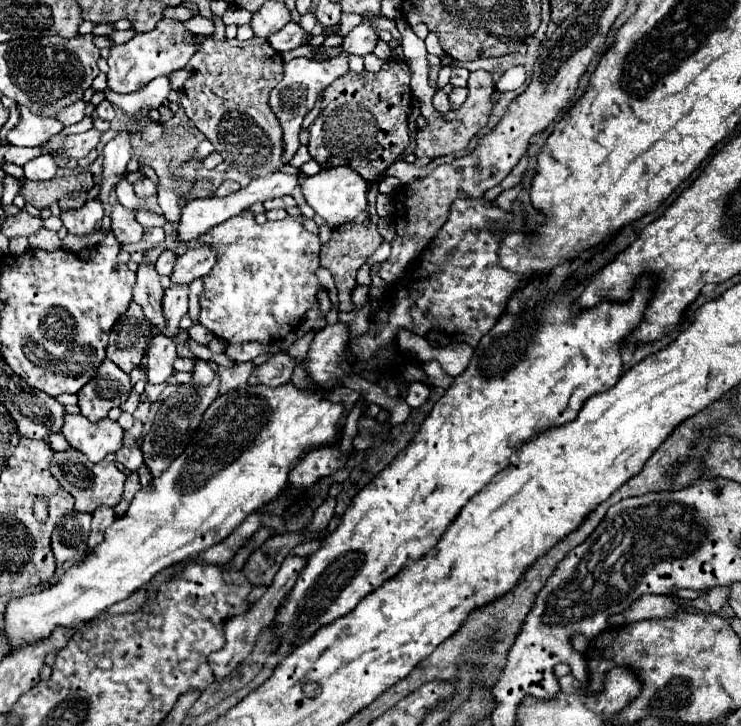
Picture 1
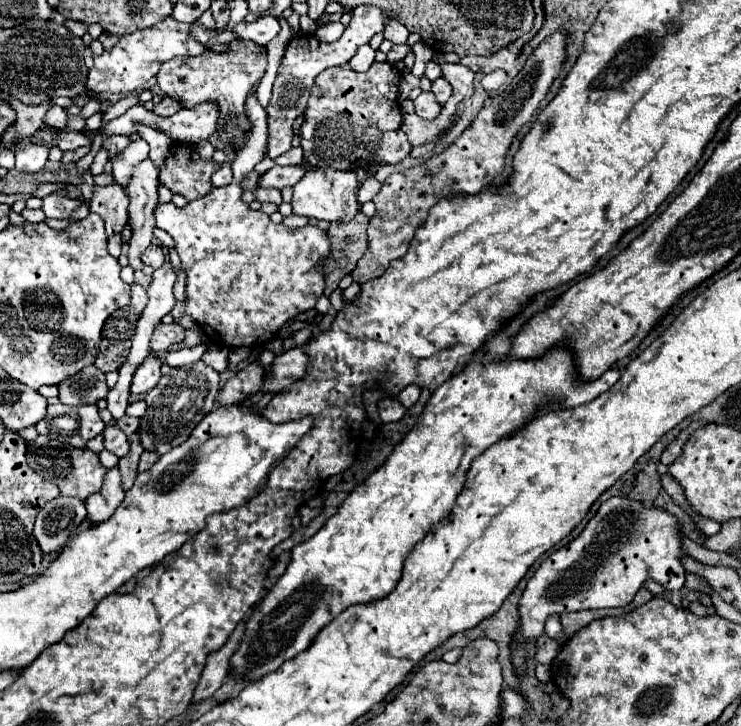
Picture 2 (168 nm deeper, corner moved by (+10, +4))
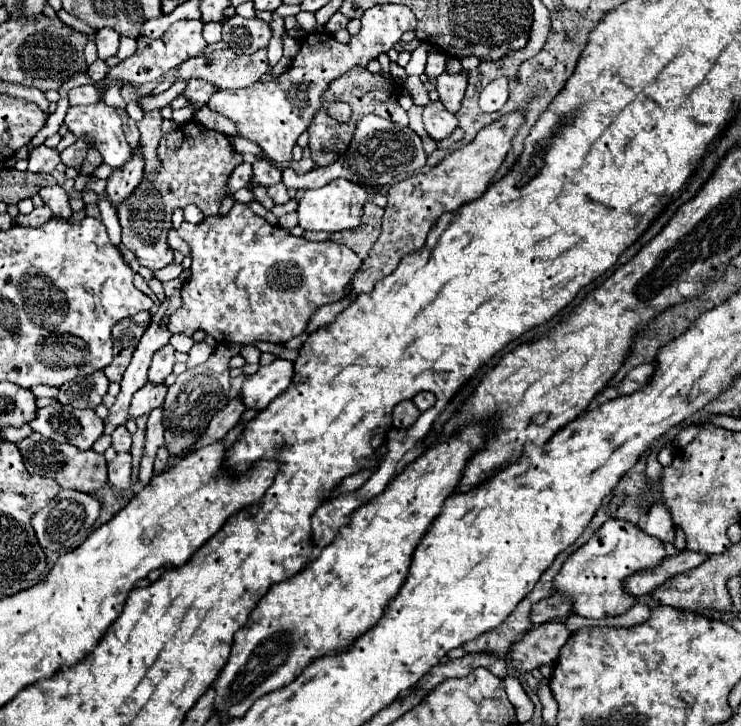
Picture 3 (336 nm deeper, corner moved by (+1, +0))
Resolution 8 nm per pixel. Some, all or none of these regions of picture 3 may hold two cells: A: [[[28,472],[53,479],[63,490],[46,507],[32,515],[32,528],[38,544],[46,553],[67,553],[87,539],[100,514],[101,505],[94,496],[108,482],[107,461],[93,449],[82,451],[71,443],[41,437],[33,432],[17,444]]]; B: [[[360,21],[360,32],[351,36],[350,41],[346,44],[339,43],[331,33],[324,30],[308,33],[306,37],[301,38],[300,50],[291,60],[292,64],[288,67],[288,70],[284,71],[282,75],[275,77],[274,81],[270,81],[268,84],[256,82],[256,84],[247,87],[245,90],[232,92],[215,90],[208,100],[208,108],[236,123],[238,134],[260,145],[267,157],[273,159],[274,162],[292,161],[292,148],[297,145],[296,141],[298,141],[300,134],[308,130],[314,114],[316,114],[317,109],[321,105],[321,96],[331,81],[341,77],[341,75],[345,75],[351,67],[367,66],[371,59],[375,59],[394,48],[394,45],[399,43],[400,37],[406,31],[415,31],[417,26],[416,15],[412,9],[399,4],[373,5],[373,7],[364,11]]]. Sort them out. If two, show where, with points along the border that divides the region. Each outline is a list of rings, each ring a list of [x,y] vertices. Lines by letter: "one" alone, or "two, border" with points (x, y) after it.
A: two, border (63, 490), (80, 490), (93, 495)
B: one

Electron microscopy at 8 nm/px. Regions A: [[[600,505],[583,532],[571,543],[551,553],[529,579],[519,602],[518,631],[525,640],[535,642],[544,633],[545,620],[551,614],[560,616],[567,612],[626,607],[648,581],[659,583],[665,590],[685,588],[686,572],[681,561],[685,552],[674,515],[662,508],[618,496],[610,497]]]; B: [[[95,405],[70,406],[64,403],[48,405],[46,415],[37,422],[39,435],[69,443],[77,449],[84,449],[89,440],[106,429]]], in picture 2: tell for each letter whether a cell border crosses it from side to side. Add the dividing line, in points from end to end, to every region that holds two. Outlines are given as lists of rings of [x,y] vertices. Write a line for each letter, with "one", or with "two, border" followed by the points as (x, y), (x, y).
A: one
B: one

